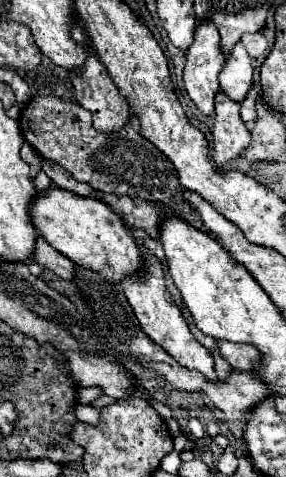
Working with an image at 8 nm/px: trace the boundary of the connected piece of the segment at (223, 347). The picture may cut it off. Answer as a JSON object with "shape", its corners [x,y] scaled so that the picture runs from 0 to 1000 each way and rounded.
{"shape":[[[762,715],[762,736],[832,778],[881,778],[895,761],[916,761],[916,740],[860,719]]]}

